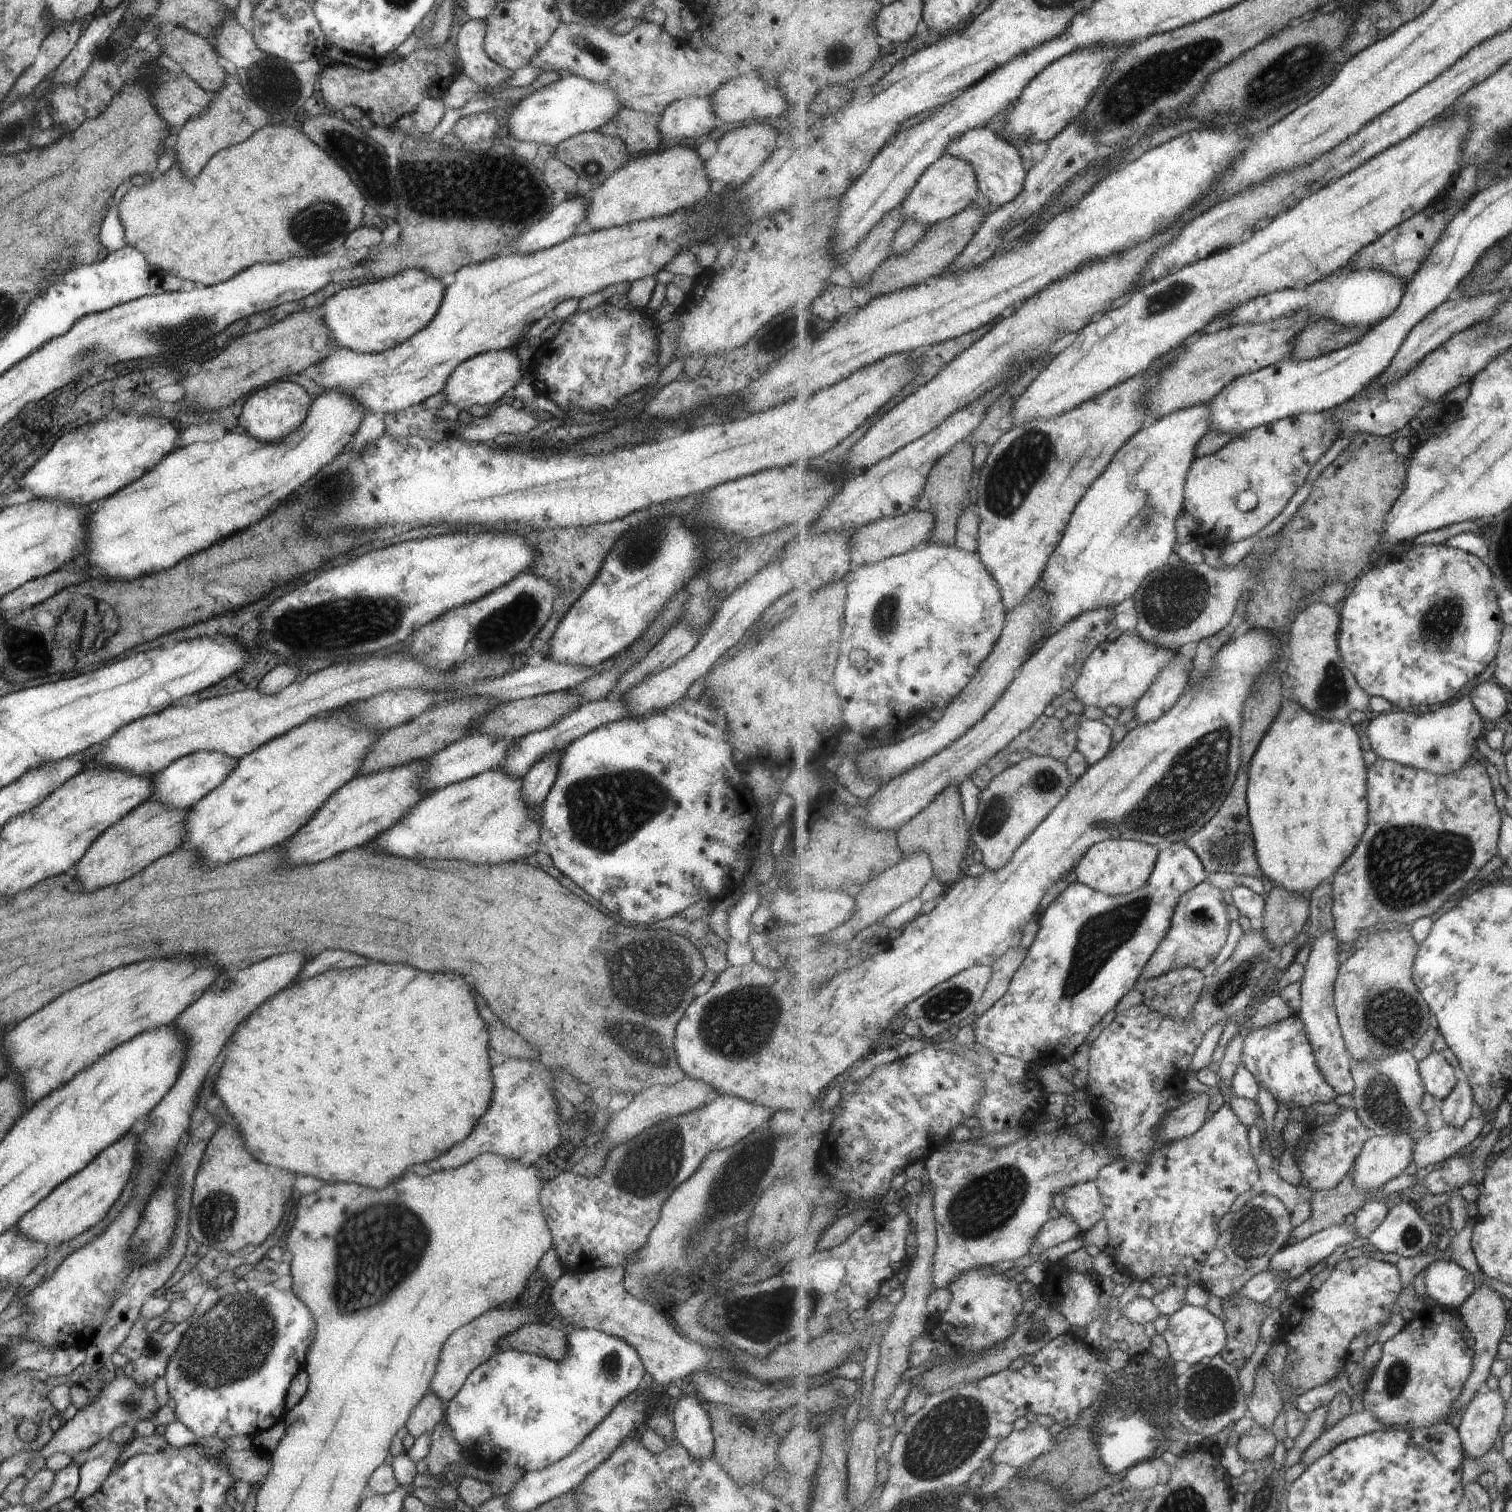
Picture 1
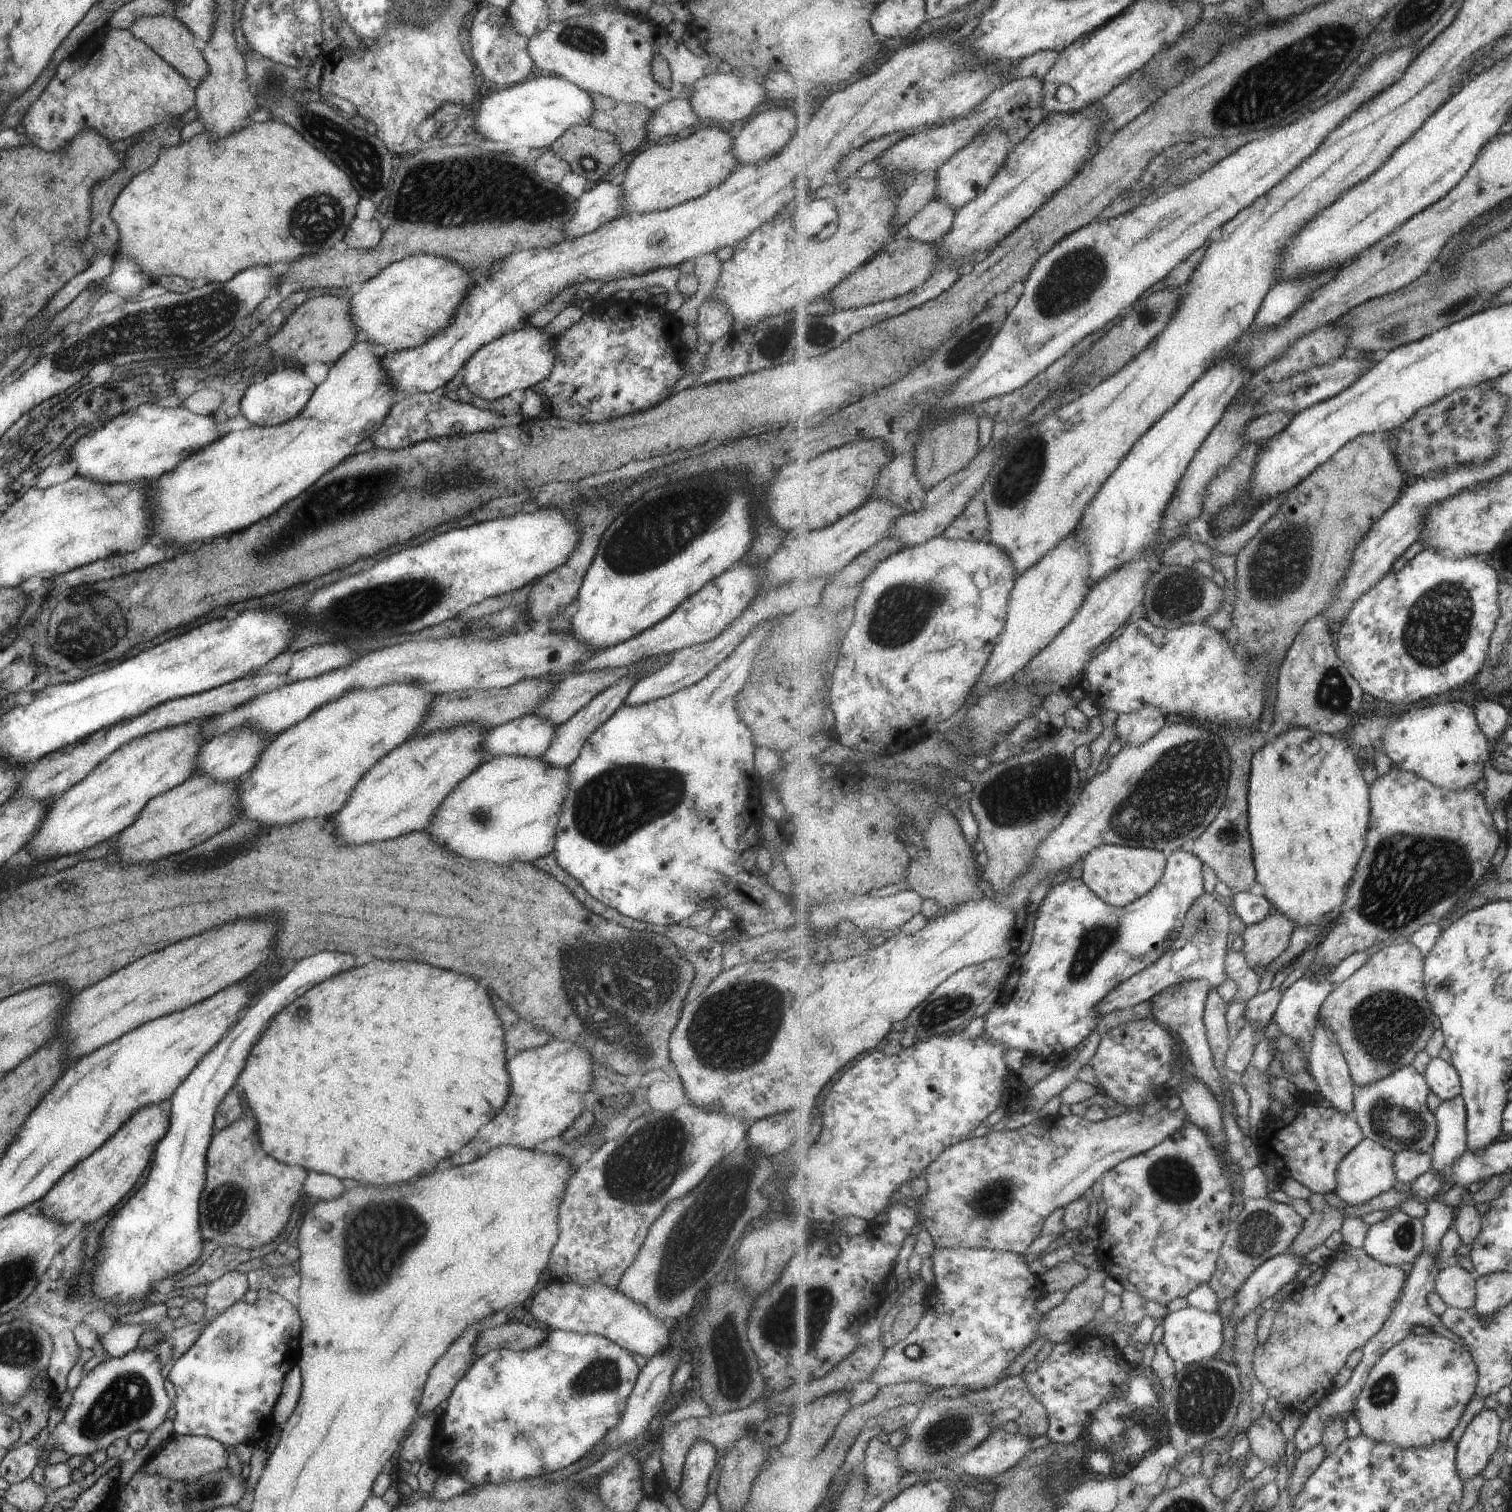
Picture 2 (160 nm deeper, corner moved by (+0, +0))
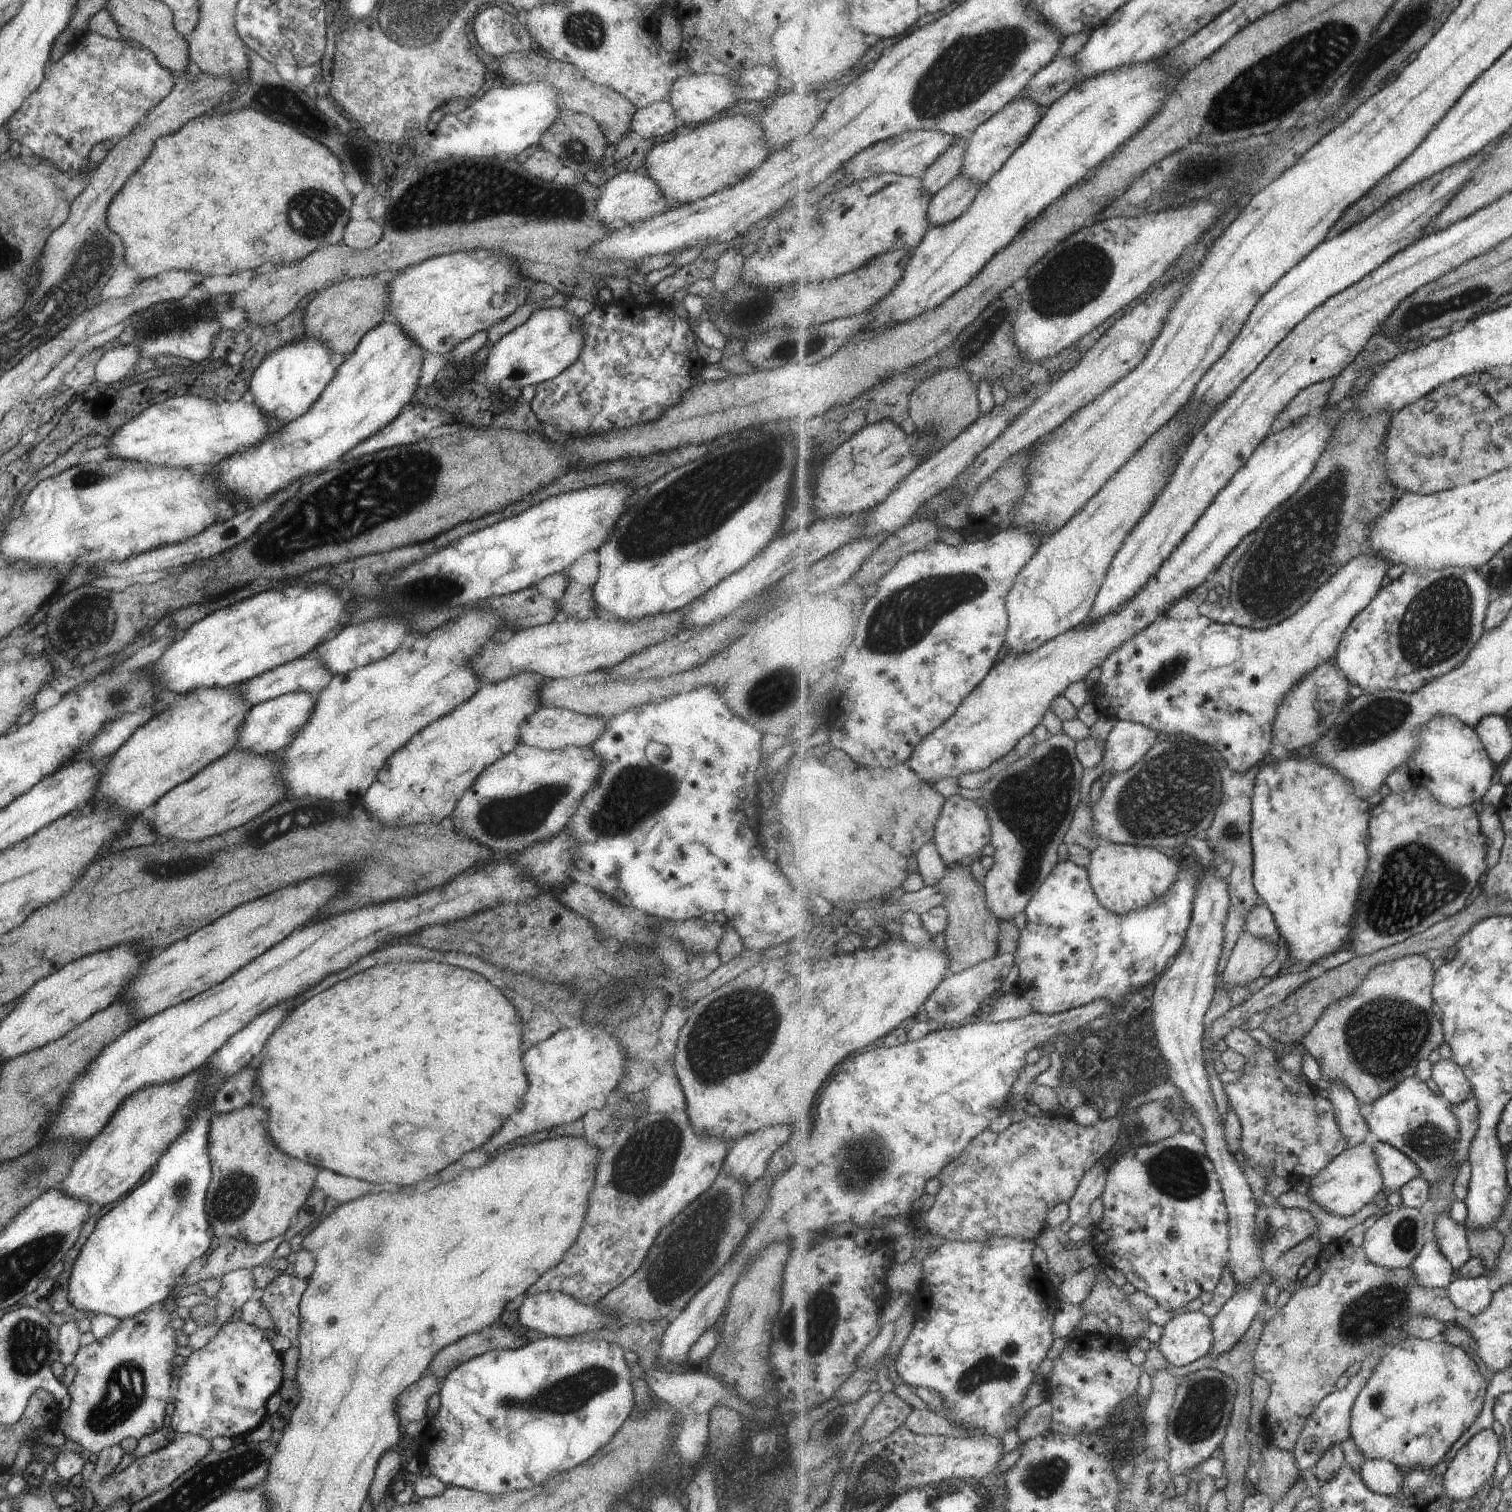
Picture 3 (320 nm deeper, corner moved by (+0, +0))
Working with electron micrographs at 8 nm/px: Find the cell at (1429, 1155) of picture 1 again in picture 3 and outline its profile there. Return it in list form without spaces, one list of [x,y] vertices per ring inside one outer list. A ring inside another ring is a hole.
[[[1374,1140],[1374,1148],[1379,1168],[1383,1170],[1384,1188],[1391,1192],[1401,1191],[1409,1182],[1423,1176],[1421,1168],[1391,1144]]]

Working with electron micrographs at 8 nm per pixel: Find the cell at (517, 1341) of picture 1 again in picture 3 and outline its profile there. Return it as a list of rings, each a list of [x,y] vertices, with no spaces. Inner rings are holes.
[[[490,1325],[479,1332],[467,1334],[464,1338],[447,1344],[443,1350],[435,1352],[426,1372],[435,1374],[435,1378],[445,1378],[453,1368],[475,1356],[496,1349],[517,1349],[527,1344],[527,1338],[517,1336],[502,1325]]]

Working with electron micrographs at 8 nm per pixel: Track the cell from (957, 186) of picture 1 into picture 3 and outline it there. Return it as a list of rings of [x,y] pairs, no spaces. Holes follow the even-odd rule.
[[[1020,98],[1011,102],[1001,112],[995,114],[986,124],[979,126],[973,134],[968,136],[969,145],[965,152],[965,163],[961,168],[960,174],[965,174],[969,178],[973,178],[979,186],[989,182],[999,170],[1006,166],[1011,156],[1030,138],[1033,130],[1041,122],[1045,110],[1039,108],[1037,102],[1029,100],[1029,98]]]

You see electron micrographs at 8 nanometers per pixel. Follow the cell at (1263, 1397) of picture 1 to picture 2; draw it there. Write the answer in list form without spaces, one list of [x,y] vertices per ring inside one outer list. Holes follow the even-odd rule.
[[[1263,1414],[1246,1432],[1250,1452],[1263,1460],[1265,1466],[1276,1469],[1277,1463],[1285,1460],[1285,1438],[1279,1423]]]

